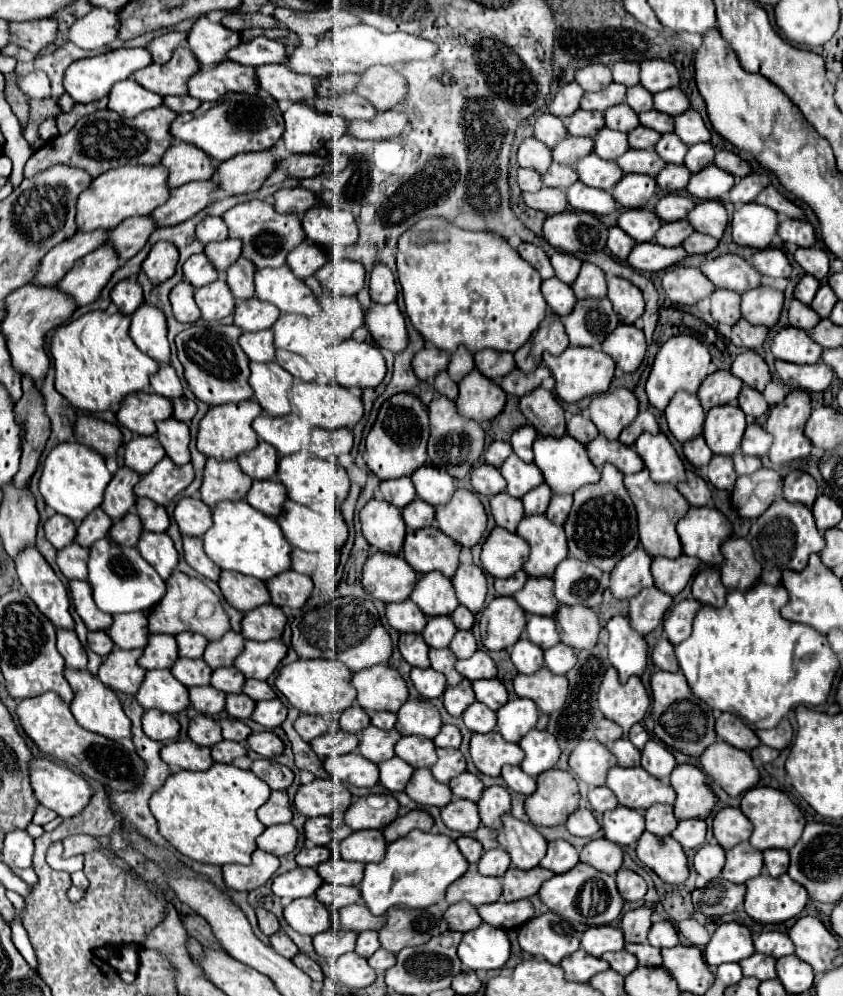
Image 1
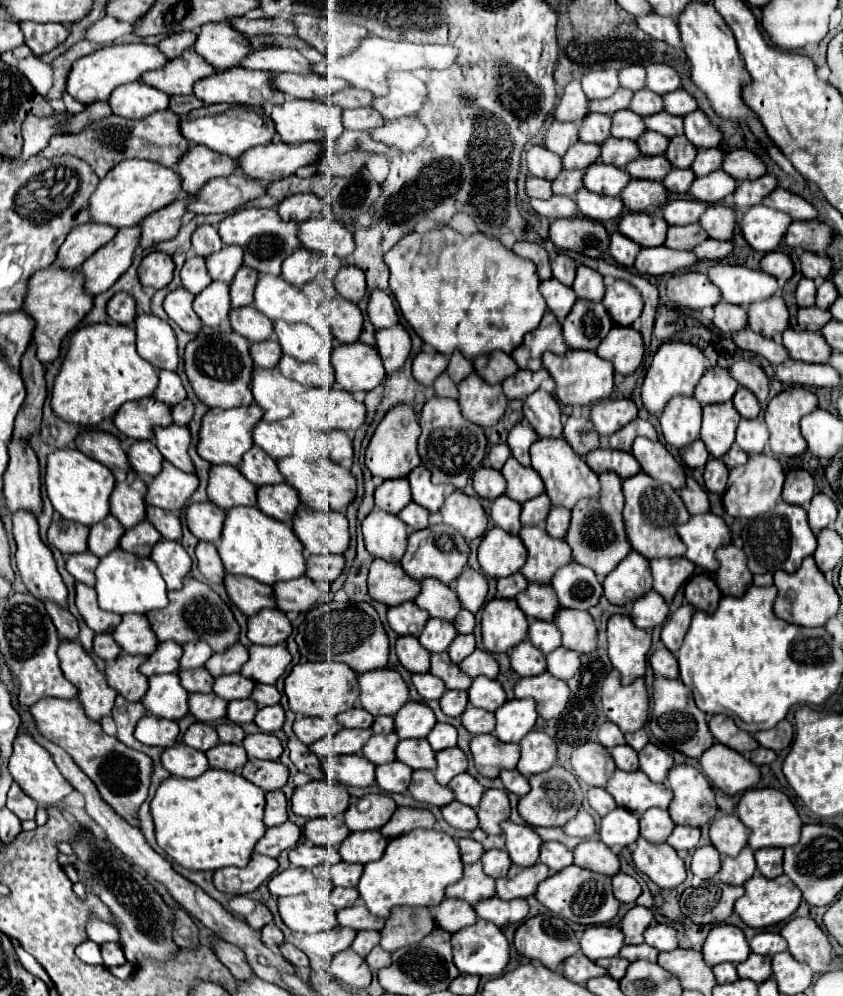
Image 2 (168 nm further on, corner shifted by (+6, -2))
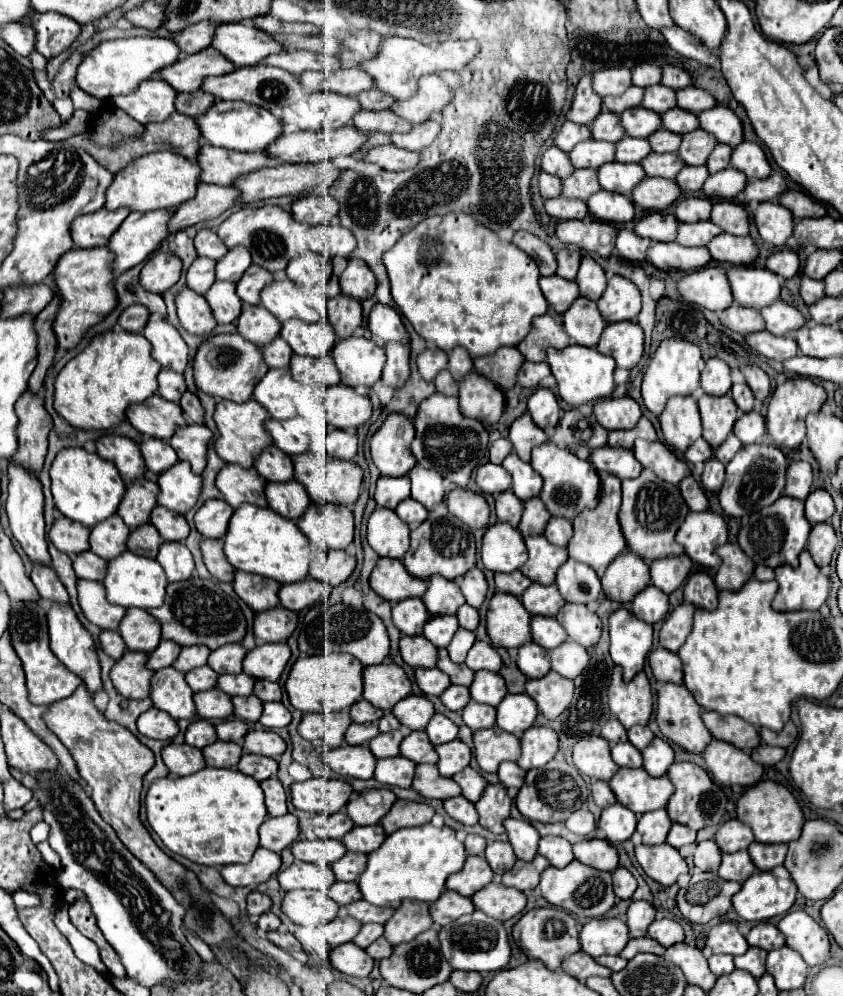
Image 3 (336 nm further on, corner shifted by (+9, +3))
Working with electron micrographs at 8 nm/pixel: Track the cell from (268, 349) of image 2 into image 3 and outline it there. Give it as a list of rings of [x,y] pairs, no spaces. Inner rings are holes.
[[[278,336],[274,342],[270,342],[268,346],[262,348],[264,352],[264,360],[270,368],[288,368],[290,366],[290,358],[292,358],[292,348],[288,348],[288,344],[284,344],[284,340]]]

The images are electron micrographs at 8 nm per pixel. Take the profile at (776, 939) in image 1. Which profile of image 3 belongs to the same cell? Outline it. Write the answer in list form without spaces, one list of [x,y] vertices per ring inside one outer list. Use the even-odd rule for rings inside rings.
[[[760,922],[760,924],[756,924],[756,926],[748,932],[746,940],[748,940],[750,946],[760,946],[760,948],[764,948],[764,950],[778,950],[778,948],[784,946],[784,936],[782,936],[782,932],[780,932],[774,924],[770,924],[770,922]]]

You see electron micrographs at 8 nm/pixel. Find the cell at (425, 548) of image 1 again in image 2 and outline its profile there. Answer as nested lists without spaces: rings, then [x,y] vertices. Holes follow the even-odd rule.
[[[433,525],[433,527],[421,529],[421,531],[415,531],[409,535],[409,545],[401,559],[401,567],[415,581],[435,577],[441,583],[449,585],[451,581],[455,581],[459,577],[459,573],[467,565],[467,557],[469,557],[469,545],[463,537],[459,537],[459,533],[455,533],[455,529],[451,529],[447,525]]]

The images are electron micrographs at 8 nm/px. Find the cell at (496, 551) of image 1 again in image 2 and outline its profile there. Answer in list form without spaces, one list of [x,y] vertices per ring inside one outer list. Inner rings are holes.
[[[499,527],[485,533],[479,545],[479,565],[489,577],[507,577],[519,571],[527,559],[527,549],[517,535],[511,535]]]

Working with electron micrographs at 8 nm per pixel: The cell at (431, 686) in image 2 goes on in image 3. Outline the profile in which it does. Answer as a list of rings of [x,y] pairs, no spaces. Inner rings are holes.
[[[416,668],[416,684],[426,696],[440,696],[452,682],[450,676],[438,668]]]

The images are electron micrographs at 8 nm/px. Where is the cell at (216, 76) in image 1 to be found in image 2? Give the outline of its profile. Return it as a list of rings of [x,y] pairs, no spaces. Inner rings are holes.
[[[231,67],[199,79],[193,85],[193,91],[205,105],[231,103],[261,107],[267,101],[285,101],[283,93],[271,89],[271,75],[267,71],[249,71],[243,67]]]

